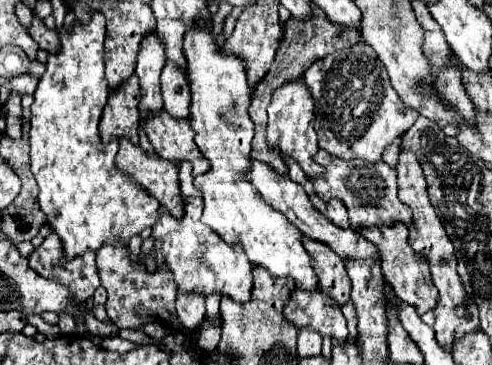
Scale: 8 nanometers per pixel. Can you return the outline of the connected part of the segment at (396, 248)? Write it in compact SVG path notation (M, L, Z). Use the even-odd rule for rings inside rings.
M393 224L391 228L361 228L359 234L373 242L379 248L381 260L383 260L383 276L387 280L387 284L391 284L393 292L399 294L399 298L403 302L409 302L411 306L417 306L417 312L423 314L431 308L435 308L439 296L435 292L435 286L431 284L431 272L427 272L427 260L423 260L423 256L419 256L407 242L407 228L403 228L403 224Z

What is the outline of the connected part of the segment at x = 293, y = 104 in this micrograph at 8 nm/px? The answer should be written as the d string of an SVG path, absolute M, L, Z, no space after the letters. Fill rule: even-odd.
M303 78L289 80L281 88L275 90L275 96L267 108L269 112L269 126L267 126L267 140L271 148L279 148L283 154L295 158L303 172L307 176L323 174L323 168L313 162L313 154L319 150L317 146L317 132L313 128L315 124L315 112L313 112L313 96L309 88L303 84Z

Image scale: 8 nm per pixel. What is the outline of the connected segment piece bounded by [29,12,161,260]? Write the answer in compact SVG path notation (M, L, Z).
M95 12L95 16L83 24L75 22L73 26L57 28L61 48L55 54L49 54L47 70L39 78L39 86L35 90L35 102L31 106L31 130L29 130L29 144L31 144L31 172L39 184L39 206L47 216L47 224L53 232L59 234L65 258L71 260L81 256L87 250L97 252L103 244L109 242L129 242L133 234L139 234L143 228L153 226L159 218L161 204L145 190L137 180L131 180L125 172L119 172L115 166L115 154L119 140L111 140L107 144L101 142L99 136L99 118L103 106L109 96L107 78L103 74L103 40L105 40L105 24L103 16Z

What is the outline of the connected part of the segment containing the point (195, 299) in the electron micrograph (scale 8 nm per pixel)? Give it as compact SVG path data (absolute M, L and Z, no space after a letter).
M177 292L177 314L187 330L195 330L205 318L205 298L199 292Z

